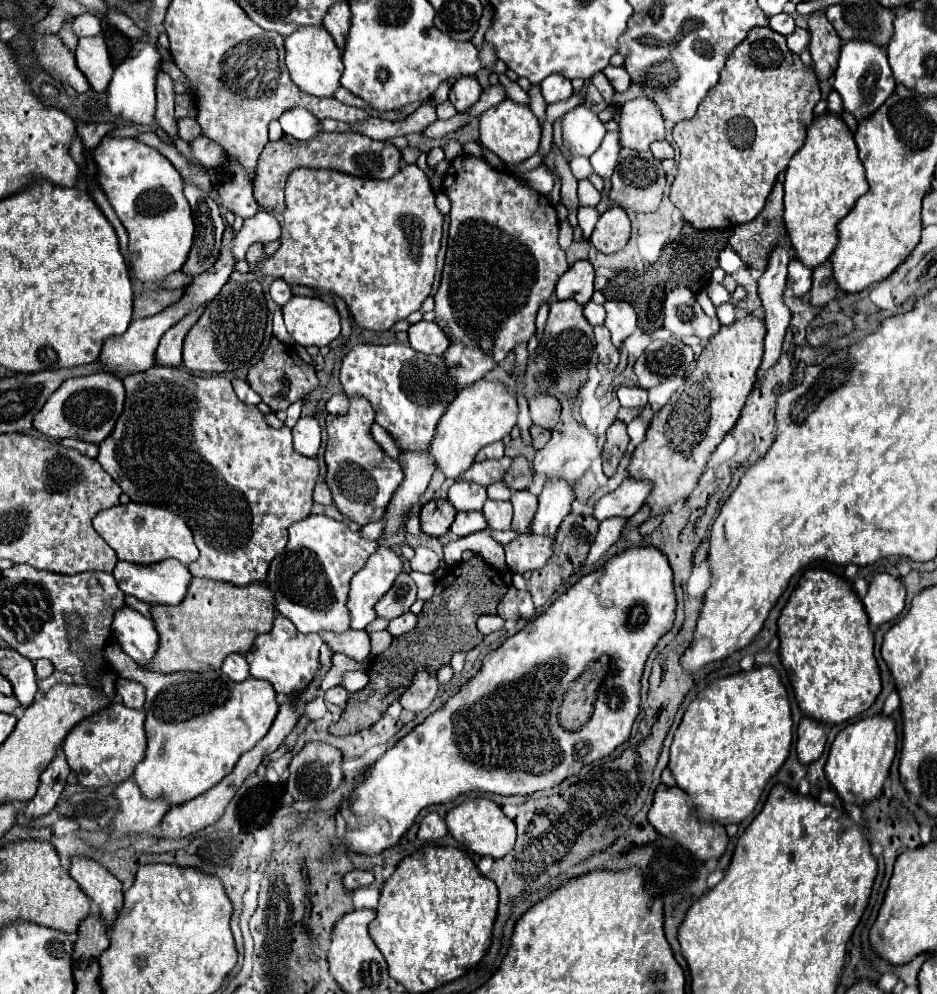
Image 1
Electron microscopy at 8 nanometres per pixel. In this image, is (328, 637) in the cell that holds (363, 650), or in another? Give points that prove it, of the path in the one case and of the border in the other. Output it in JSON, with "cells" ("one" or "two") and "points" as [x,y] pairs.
{"cells":"one","points":[[345,645]]}

